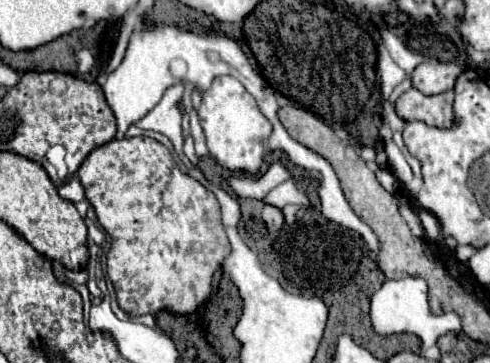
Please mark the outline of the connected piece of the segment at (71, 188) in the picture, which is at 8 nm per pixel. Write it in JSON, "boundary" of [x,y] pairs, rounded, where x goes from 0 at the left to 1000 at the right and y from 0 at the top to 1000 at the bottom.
{"boundary":[[[149,482],[149,488],[141,488],[133,504],[124,504],[124,510],[120,510],[120,537],[124,537],[129,548],[137,548],[137,554],[149,554],[149,559],[173,548],[173,521],[169,521],[161,488]]]}

